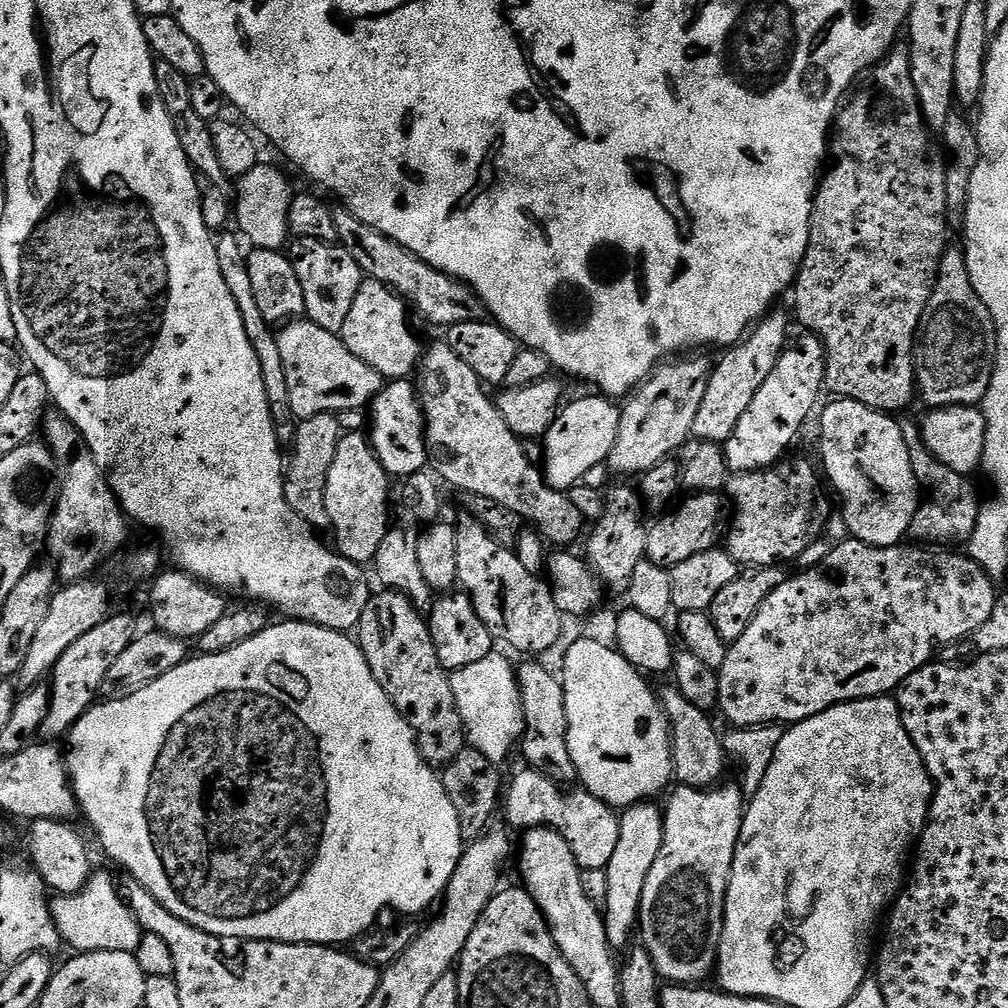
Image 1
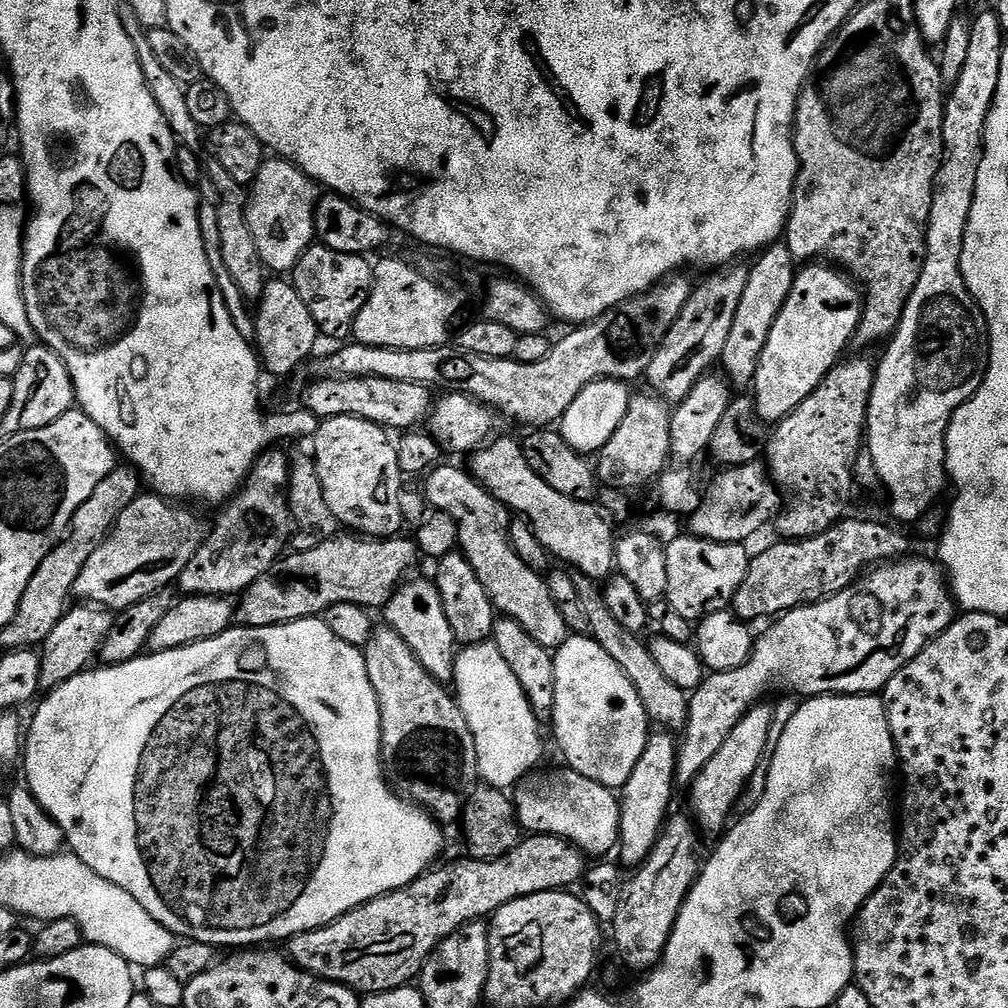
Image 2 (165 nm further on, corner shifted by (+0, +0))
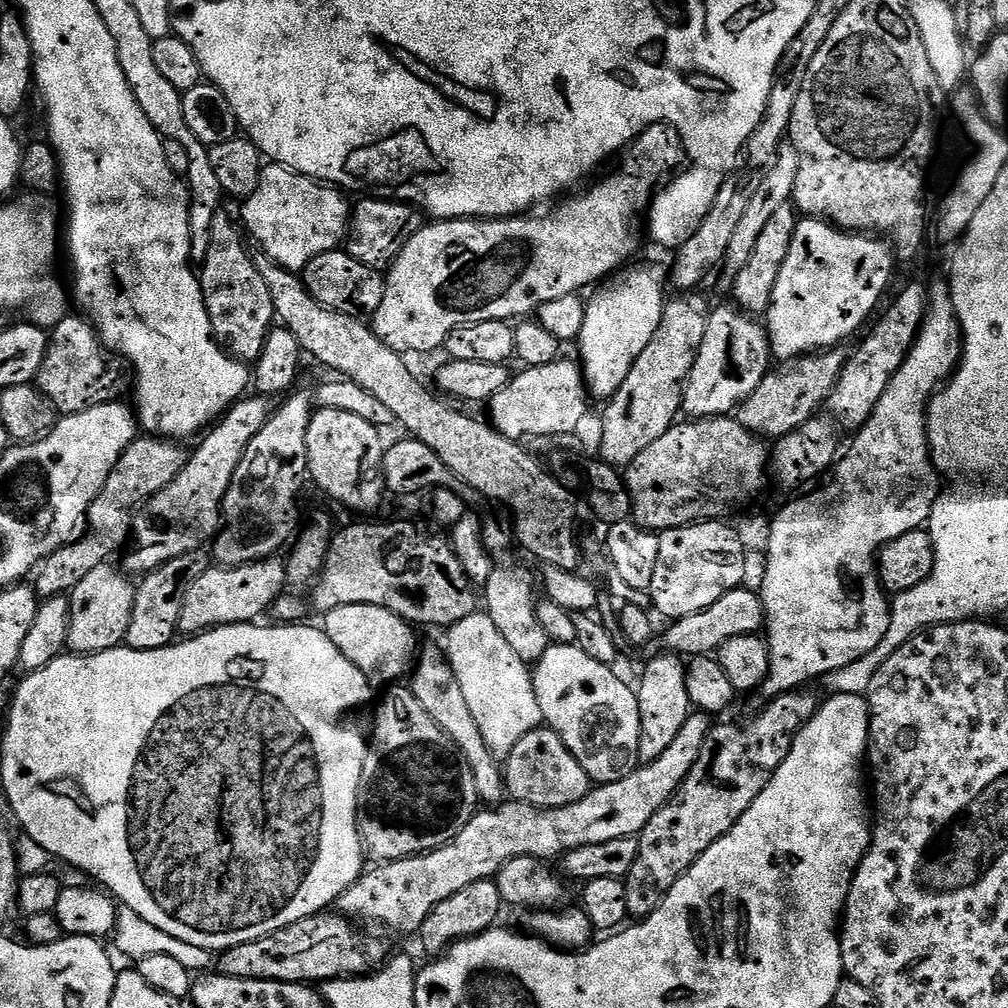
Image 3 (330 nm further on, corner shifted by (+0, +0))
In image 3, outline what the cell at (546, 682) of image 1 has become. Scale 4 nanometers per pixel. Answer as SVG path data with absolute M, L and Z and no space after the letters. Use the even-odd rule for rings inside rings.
M500 566L493 567L490 578L482 585L482 604L490 622L494 622L494 627L502 634L502 638L506 638L514 654L526 662L540 660L550 647L546 630L542 630L542 622L538 622L536 588L538 592L537 577L532 577L526 569Z

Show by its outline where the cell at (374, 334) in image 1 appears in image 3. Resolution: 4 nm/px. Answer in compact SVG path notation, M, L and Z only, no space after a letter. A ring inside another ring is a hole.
M665 122L651 124L624 149L619 160L620 165L605 180L598 181L581 196L561 199L561 204L545 216L521 214L502 220L465 218L425 223L387 269L382 306L378 306L378 314L370 321L376 337L401 354L440 350L448 336L462 326L527 317L546 302L579 293L587 284L595 285L625 267L640 248L642 217L653 196L681 171L686 153L679 132Z

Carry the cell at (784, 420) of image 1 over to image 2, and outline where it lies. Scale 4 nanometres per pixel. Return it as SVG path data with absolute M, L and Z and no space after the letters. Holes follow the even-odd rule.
M812 262L797 271L796 281L790 290L790 298L786 298L786 306L782 306L782 314L778 314L774 330L770 330L766 350L762 350L762 358L756 371L754 399L756 408L760 411L761 421L785 420L803 400L814 394L814 390L820 385L822 378L826 378L828 371L841 363L845 355L844 347L853 343L863 311L861 289L843 271L824 262Z

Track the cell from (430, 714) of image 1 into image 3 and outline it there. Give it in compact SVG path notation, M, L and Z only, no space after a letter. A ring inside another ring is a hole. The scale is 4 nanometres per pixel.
M392 686L384 696L376 712L376 725L370 732L366 762L360 779L360 793L356 807L356 825L360 831L360 843L369 857L376 862L405 860L421 856L423 852L446 846L474 818L480 799L478 786L474 786L474 774L464 761L456 743L446 735L426 714L426 709L414 698L411 687Z

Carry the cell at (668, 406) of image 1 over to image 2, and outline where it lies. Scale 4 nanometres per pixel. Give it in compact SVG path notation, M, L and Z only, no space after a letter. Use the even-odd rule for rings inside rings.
M727 265L711 273L711 277L700 286L698 284L655 352L644 378L653 387L651 389L667 403L677 404L685 400L701 377L719 363L731 323L734 322L735 311L738 310L739 299L749 282L749 267L742 265Z

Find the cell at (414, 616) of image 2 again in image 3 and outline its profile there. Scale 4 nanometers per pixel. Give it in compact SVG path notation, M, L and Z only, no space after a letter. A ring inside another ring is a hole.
M432 644L425 648L423 645L410 676L410 687L414 698L418 698L418 702L426 709L426 714L430 714L430 718L434 718L440 729L456 743L460 755L470 766L474 774L474 786L478 786L480 804L495 806L501 803L506 796L501 761L497 760L486 746L482 734L478 731L478 722L474 722L474 714L470 714L470 705L462 695L462 686L458 686L458 678L448 662L447 655L441 649L439 652Z

